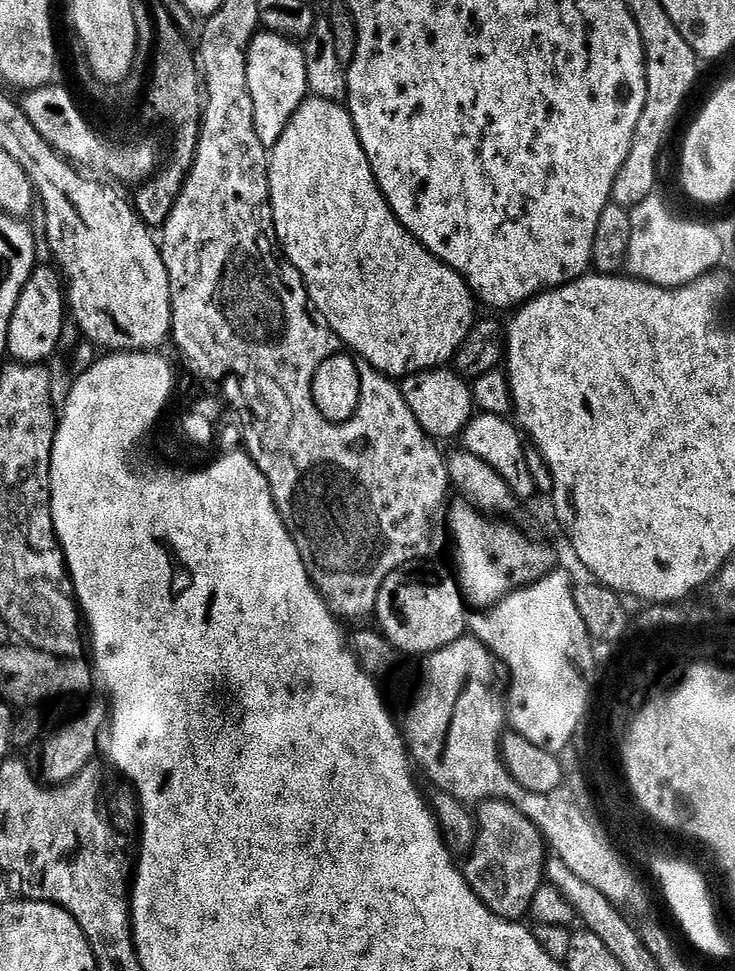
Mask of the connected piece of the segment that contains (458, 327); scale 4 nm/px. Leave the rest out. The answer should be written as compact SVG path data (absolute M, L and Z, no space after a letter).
M312 96L304 100L302 106L298 106L294 118L290 118L286 130L282 130L282 138L278 138L278 142L270 149L268 185L272 199L272 221L276 227L276 243L280 245L285 260L289 260L302 274L313 309L318 313L321 321L335 332L345 349L353 348L361 356L359 359L363 363L374 366L384 376L393 378L403 378L412 375L413 372L426 372L429 368L439 368L447 365L455 357L462 342L466 342L472 325L478 319L477 301L468 283L453 268L443 264L425 244L413 238L406 230L406 226L392 212L387 198L382 194L374 178L374 170L366 158L366 150L362 150L362 142L358 138L358 130L354 126L352 116L343 103Z

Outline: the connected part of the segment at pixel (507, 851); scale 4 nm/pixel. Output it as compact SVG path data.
M486 800L475 809L476 841L462 871L468 885L494 915L504 920L523 921L532 911L534 894L545 883L546 841L522 810L505 800Z

